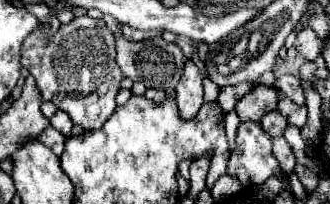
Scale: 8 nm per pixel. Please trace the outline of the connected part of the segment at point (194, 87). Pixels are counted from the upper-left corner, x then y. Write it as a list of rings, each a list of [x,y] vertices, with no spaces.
[[[192,59],[186,61],[184,75],[180,83],[176,85],[176,99],[178,99],[178,109],[182,119],[192,119],[196,117],[200,105],[204,103],[204,87],[202,87],[202,73],[194,65]]]

